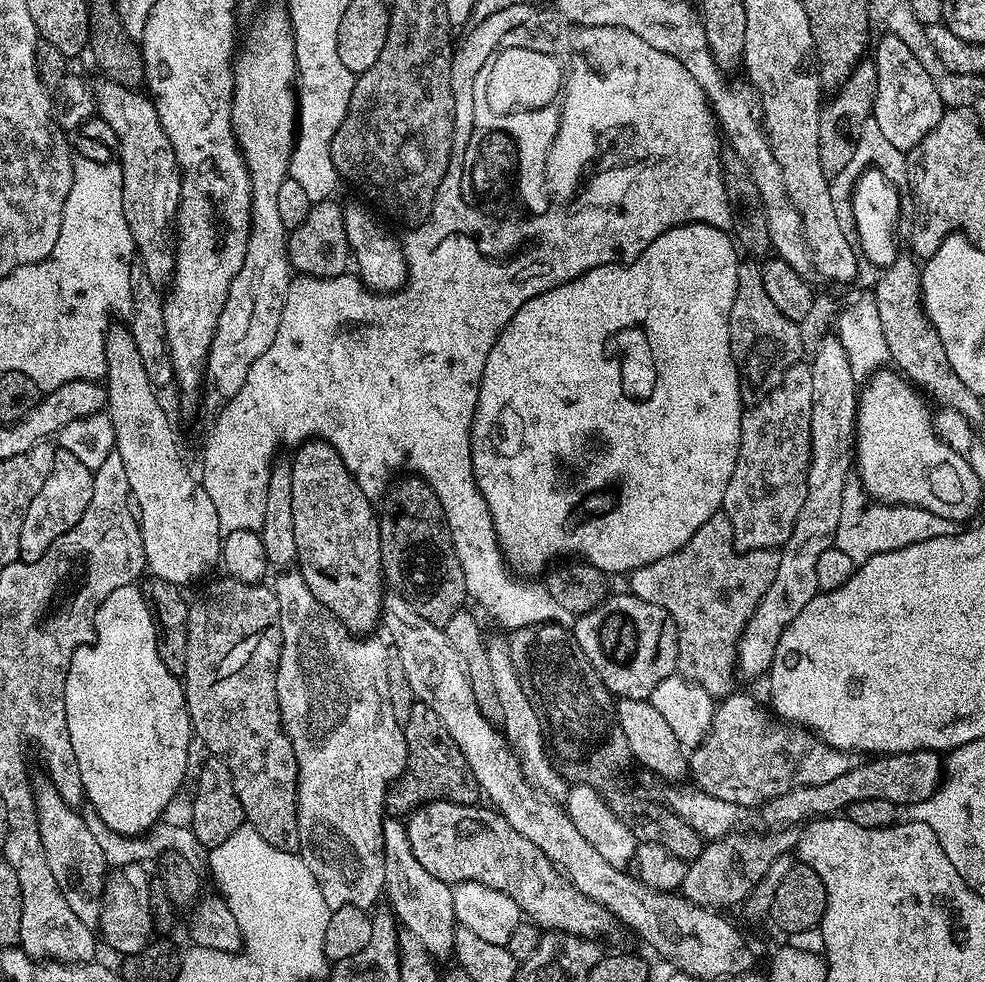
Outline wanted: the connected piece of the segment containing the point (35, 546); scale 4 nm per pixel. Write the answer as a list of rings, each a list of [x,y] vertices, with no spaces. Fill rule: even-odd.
[[[63,450],[57,451],[54,466],[50,470],[50,478],[38,490],[34,502],[24,515],[22,534],[20,535],[20,560],[27,562],[37,560],[62,534],[66,534],[79,522],[82,514],[86,514],[86,506],[90,506],[90,498],[94,494],[93,469],[82,466],[74,454]]]

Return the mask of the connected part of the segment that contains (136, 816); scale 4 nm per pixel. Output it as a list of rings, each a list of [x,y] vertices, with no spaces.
[[[127,584],[114,590],[114,594],[110,594],[110,598],[102,602],[102,606],[96,612],[96,631],[92,643],[81,644],[74,650],[74,658],[66,674],[64,697],[66,698],[66,730],[70,734],[70,746],[74,750],[74,762],[78,762],[78,774],[82,774],[84,800],[97,812],[110,830],[130,837],[145,835],[145,832],[164,816],[163,812],[171,806],[176,791],[184,784],[184,775],[188,772],[188,743],[193,743],[194,733],[183,683],[162,664],[162,659],[158,656],[156,624],[152,610],[149,608],[147,595],[136,584]]]

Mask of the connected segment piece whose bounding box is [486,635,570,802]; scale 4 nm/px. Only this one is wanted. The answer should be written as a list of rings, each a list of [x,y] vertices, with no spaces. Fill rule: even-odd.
[[[489,635],[486,643],[490,658],[490,674],[494,678],[494,686],[498,693],[504,739],[512,745],[516,757],[520,759],[522,774],[541,796],[557,802],[567,801],[570,785],[568,781],[561,778],[558,770],[552,764],[546,729],[541,721],[540,713],[536,711],[536,705],[529,689],[527,692],[523,682],[520,681],[523,679],[514,666],[507,639],[503,635],[501,637]]]

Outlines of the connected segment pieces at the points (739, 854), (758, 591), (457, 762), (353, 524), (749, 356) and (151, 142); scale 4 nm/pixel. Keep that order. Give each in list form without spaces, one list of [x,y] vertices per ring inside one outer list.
[[[795,827],[768,830],[763,833],[765,836],[747,836],[748,834],[747,831],[737,830],[730,836],[705,843],[698,858],[688,864],[686,878],[679,886],[687,903],[711,910],[728,910],[724,908],[732,908],[735,904],[736,907],[743,905],[774,861],[780,856],[789,855],[800,841],[800,833]]]
[[[721,510],[713,514],[706,522],[702,522],[702,526],[698,526],[694,538],[690,538],[690,542],[686,542],[686,546],[682,546],[674,554],[670,554],[666,558],[658,558],[658,562],[650,562],[646,566],[635,568],[627,577],[627,591],[631,595],[642,598],[646,602],[654,602],[658,606],[662,606],[662,610],[666,610],[670,614],[670,618],[674,618],[676,629],[678,630],[678,658],[676,659],[676,667],[679,675],[694,681],[698,686],[702,686],[702,690],[706,690],[714,698],[723,698],[732,695],[734,691],[732,672],[734,676],[734,669],[736,668],[736,645],[740,639],[740,633],[746,630],[746,626],[750,622],[750,618],[754,614],[758,602],[762,602],[762,598],[766,594],[766,590],[770,590],[770,582],[774,582],[774,574],[778,574],[779,561],[780,554],[775,548],[750,548],[747,550],[737,548],[736,541],[732,539],[730,518]]]
[[[419,702],[413,703],[408,717],[403,717],[402,727],[408,761],[404,772],[388,787],[384,799],[384,811],[389,817],[404,818],[409,814],[435,800],[449,800],[455,804],[475,804],[481,799],[482,789],[476,783],[474,774],[454,738],[446,734],[446,726],[442,726],[442,718],[430,710],[430,706]]]
[[[310,439],[303,441],[299,447],[295,449],[296,457],[291,457],[292,466],[292,489],[290,490],[290,503],[294,505],[294,542],[298,546],[296,551],[296,564],[298,570],[302,574],[302,578],[306,582],[306,586],[310,586],[310,594],[314,594],[314,598],[318,598],[318,602],[322,602],[322,606],[326,606],[326,610],[330,610],[338,617],[353,634],[368,634],[372,627],[380,624],[380,611],[384,605],[386,595],[386,581],[383,570],[382,550],[380,549],[380,521],[378,519],[377,509],[374,507],[373,501],[366,498],[366,494],[362,494],[362,490],[358,486],[358,482],[346,470],[346,462],[342,462],[342,458],[338,454],[338,450],[334,450],[334,446],[330,446],[325,440]]]
[[[741,263],[738,270],[738,290],[734,298],[734,306],[730,306],[730,350],[732,361],[740,371],[740,383],[745,397],[755,402],[782,382],[786,370],[801,359],[800,351],[804,348],[804,340],[800,337],[801,325],[795,320],[786,318],[774,302],[770,302],[770,294],[766,294],[766,286],[762,286],[762,274],[757,265]]]
[[[112,81],[96,84],[96,111],[99,119],[110,125],[110,130],[118,138],[118,163],[122,170],[122,210],[126,214],[126,226],[130,226],[130,234],[136,243],[139,263],[143,264],[146,274],[157,286],[171,281],[172,272],[176,268],[176,249],[174,247],[174,221],[180,205],[180,167],[174,154],[174,146],[170,146],[170,138],[166,138],[166,130],[162,130],[162,122],[158,118],[156,104],[151,97],[137,89],[122,86]]]

